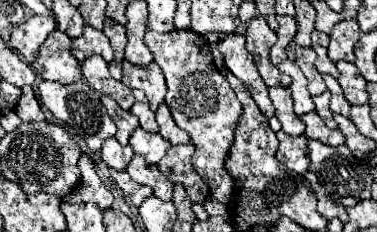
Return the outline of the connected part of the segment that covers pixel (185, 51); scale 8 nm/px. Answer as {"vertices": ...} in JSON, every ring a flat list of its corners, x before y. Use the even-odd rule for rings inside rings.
{"vertices":[[148,30,144,38,146,46,154,54,154,62,162,68,168,82,166,104,176,124,186,130,196,144,192,166,208,184,212,198,226,204,232,196,232,178,224,168,224,158,234,140,234,126,242,114,240,102,234,96,234,90,230,88,226,76,222,76,214,66,212,52,204,36,198,36,192,30,174,30,168,34]]}

